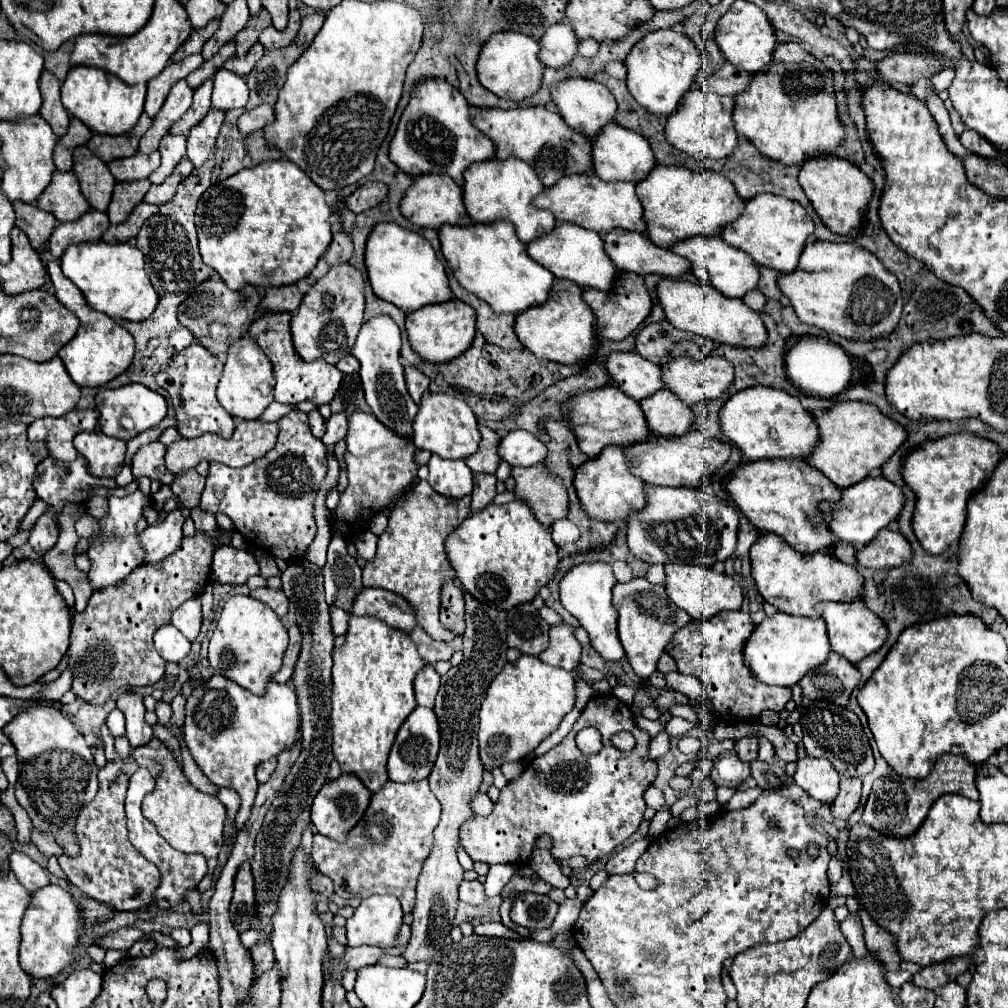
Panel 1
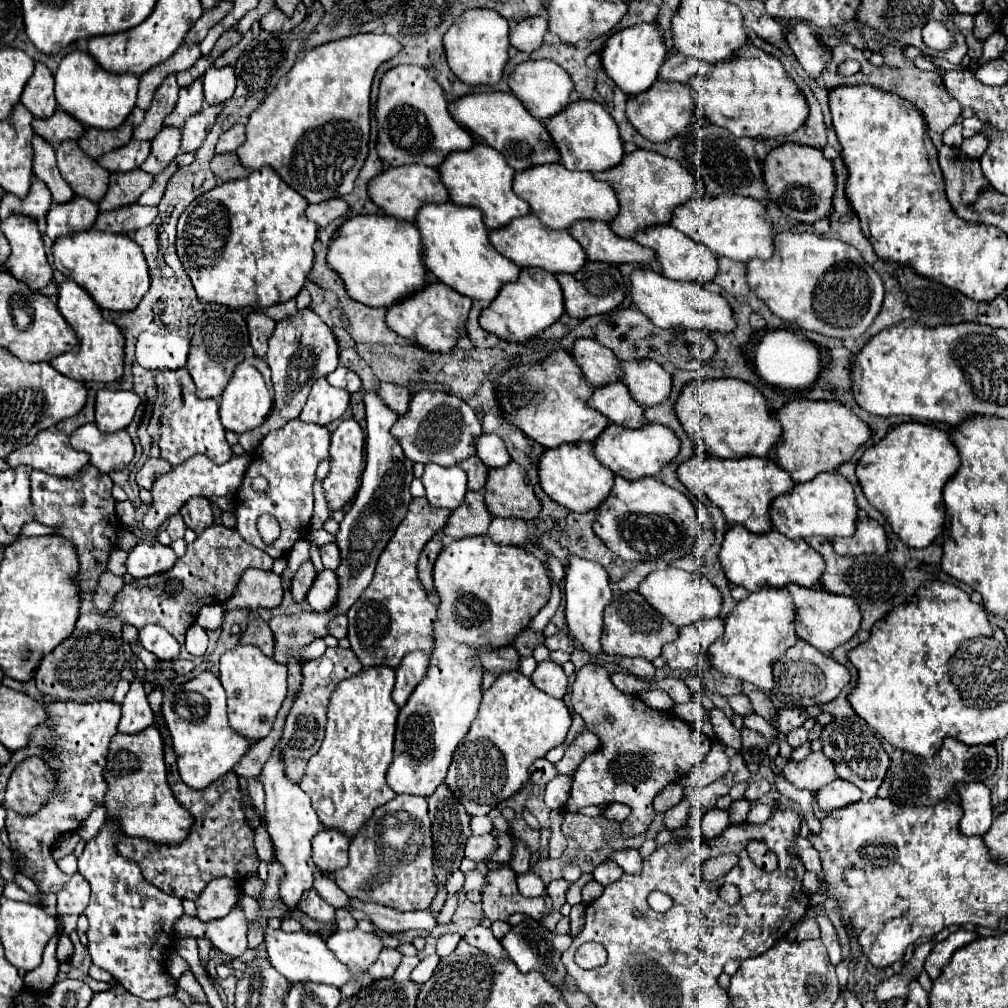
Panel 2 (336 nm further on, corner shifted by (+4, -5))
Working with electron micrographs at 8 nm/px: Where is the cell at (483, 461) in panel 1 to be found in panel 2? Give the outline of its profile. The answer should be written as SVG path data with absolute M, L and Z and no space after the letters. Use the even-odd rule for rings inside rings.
M476 455L460 461L458 467L462 467L466 471L466 475L468 475L468 489L470 491L478 491L478 489L484 487L486 477L488 477L488 467Z

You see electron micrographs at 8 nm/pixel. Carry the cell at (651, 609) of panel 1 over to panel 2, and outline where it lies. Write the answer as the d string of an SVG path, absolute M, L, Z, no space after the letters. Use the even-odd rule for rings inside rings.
M614 591L612 603L604 611L604 629L602 629L602 651L616 657L644 657L648 661L654 661L662 647L678 637L678 629L668 623L662 615L654 611L652 605L644 601L644 597L638 591Z

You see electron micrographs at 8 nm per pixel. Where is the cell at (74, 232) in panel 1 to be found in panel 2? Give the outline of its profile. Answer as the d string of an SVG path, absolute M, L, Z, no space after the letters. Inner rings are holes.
M72 197L68 203L52 205L46 215L46 235L50 239L88 231L98 215L98 205L84 197Z

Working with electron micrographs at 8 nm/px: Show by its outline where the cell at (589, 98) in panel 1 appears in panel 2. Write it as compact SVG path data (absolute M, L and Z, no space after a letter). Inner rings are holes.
M536 59L536 61L524 61L514 67L512 75L508 77L508 85L512 93L522 101L522 105L528 109L528 113L536 119L548 119L556 115L560 109L564 109L572 101L574 83L568 77L568 73L548 59Z

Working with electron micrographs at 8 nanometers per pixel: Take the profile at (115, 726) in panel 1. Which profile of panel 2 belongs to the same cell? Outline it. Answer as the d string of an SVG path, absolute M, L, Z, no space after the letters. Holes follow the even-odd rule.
M100 805L100 807L96 807L96 811L92 811L92 815L78 827L78 835L82 837L82 841L88 843L90 839L94 839L94 837L98 835L100 827L104 825L104 821L106 821L106 807Z

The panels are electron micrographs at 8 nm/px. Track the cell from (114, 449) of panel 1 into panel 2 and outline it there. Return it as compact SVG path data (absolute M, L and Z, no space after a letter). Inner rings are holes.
M86 423L70 435L70 445L76 451L90 455L90 463L104 473L122 471L134 457L134 443L126 429L102 433L96 423Z

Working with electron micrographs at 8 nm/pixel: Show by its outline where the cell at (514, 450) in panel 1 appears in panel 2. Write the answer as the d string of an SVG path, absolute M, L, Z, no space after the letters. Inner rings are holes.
M480 435L476 439L476 455L486 467L504 467L510 463L506 445L498 435Z

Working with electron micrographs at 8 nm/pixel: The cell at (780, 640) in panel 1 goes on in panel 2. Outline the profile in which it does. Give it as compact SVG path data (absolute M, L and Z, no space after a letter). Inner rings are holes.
M762 587L756 593L750 593L746 599L738 601L736 607L724 619L724 635L710 645L708 657L710 665L720 671L724 677L734 677L756 685L760 691L770 693L774 687L772 663L784 655L788 647L796 643L794 631L794 603L786 587Z

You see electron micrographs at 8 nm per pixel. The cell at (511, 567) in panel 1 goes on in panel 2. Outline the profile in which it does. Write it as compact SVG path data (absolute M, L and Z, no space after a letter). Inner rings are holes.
M488 535L466 537L452 541L438 555L434 563L434 587L440 597L438 619L434 623L434 647L428 667L428 675L416 685L408 703L398 713L396 741L394 741L394 761L388 769L386 781L394 793L430 797L436 787L444 781L446 771L452 761L452 753L470 729L482 701L482 667L476 663L476 653L460 653L460 645L470 649L492 649L510 645L516 635L526 629L532 617L550 599L550 579L540 559L532 557L522 547L496 545Z

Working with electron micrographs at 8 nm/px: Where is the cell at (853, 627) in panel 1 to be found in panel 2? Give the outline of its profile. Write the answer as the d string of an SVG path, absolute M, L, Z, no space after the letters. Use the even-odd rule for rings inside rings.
M788 585L786 589L794 599L794 615L796 615L794 629L796 629L796 635L802 641L816 647L818 651L830 653L834 647L846 643L858 631L862 615L860 615L860 609L856 607L854 599L844 597L844 595L832 595L824 589L806 589L806 587L800 587L800 585Z

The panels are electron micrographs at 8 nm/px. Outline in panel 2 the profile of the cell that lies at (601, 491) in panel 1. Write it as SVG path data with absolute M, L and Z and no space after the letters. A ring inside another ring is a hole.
M566 443L562 447L544 451L540 457L538 477L544 493L550 499L574 513L586 513L588 509L596 509L608 497L614 473L598 463L592 453L592 443Z

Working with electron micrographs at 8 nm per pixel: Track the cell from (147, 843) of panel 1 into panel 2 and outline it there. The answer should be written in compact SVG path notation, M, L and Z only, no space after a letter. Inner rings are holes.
M108 819L100 833L84 847L78 859L78 873L90 883L92 895L86 907L86 917L90 927L88 953L92 963L108 971L116 983L120 983L132 995L152 1001L176 993L176 983L166 971L166 961L170 955L170 937L174 935L174 923L184 915L182 901L168 895L148 883L136 861L128 861L118 855L114 845L120 835L120 825Z

